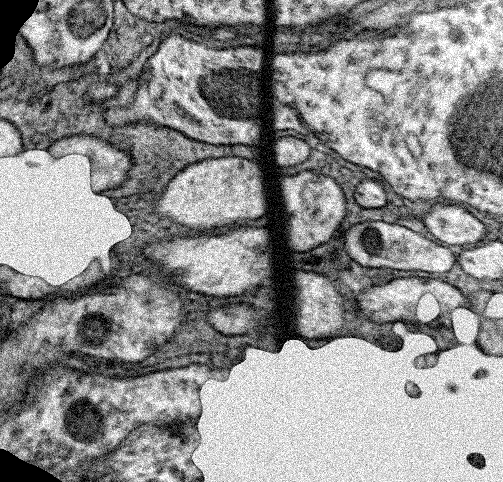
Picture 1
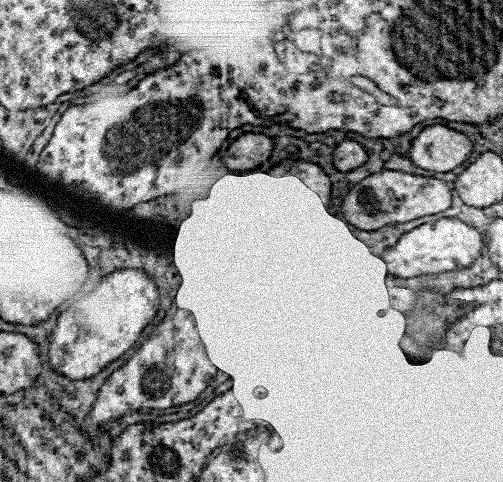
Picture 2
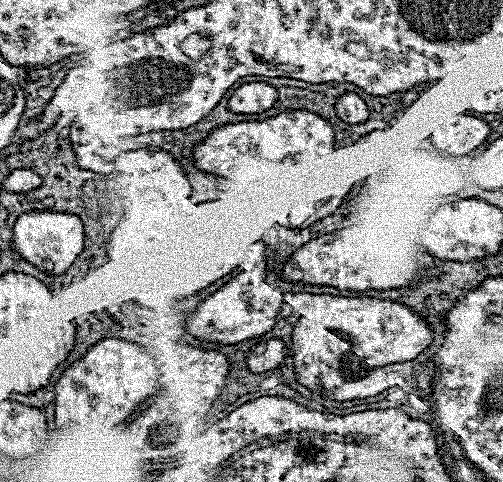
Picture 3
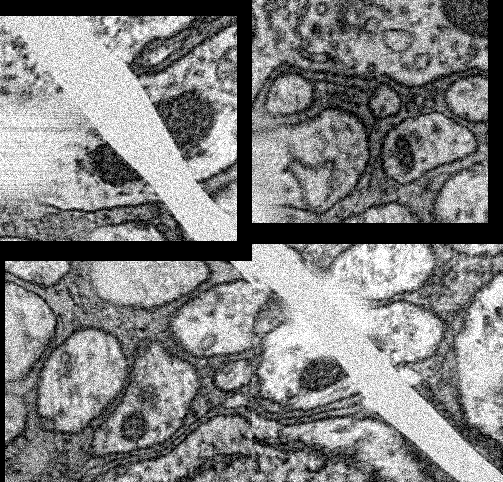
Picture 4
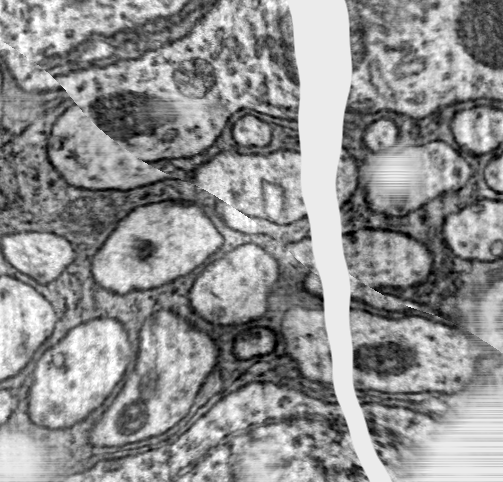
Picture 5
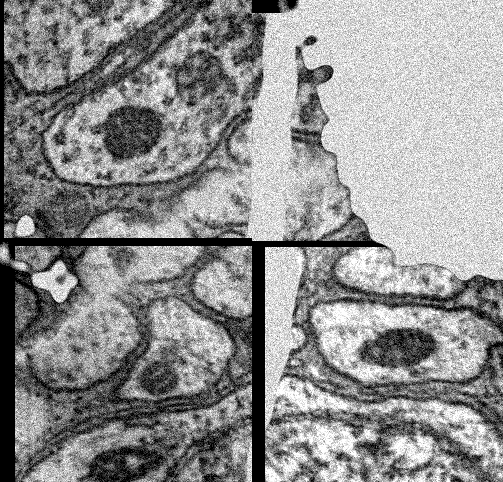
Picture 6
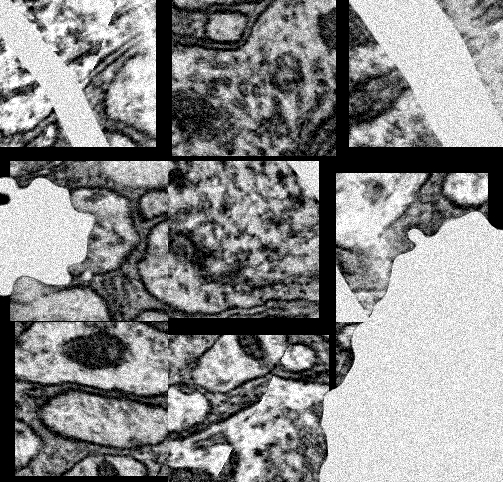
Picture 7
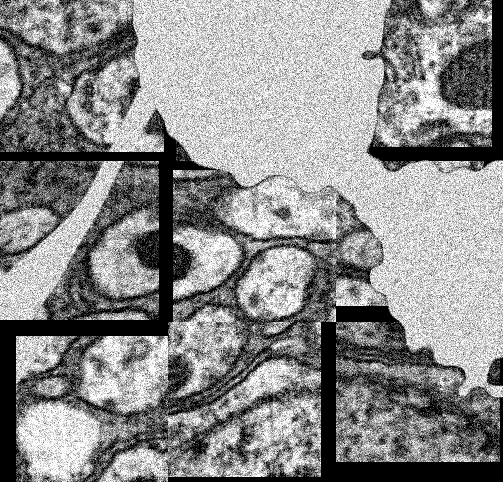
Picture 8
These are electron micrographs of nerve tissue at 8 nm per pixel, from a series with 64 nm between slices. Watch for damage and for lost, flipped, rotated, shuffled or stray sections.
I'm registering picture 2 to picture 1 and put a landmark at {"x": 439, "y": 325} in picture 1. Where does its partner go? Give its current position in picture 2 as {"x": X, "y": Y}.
{"x": 457, "y": 265}

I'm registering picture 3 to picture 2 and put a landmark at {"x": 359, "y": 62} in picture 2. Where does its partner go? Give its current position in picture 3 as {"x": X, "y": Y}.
{"x": 358, "y": 14}

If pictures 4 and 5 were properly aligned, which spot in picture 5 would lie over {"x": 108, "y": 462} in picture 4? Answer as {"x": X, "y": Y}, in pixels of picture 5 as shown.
{"x": 97, "y": 457}

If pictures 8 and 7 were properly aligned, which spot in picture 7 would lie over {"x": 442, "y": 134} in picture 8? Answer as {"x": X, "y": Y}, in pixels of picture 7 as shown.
{"x": 196, "y": 433}

